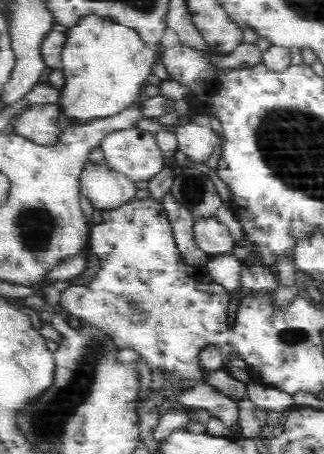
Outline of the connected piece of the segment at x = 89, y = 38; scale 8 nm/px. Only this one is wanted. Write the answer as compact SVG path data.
M84 17L76 27L66 32L66 47L62 51L62 73L65 77L60 89L60 100L57 102L62 120L68 125L90 125L92 121L114 117L128 109L136 101L144 99L144 89L152 67L159 58L159 53L152 47L147 47L139 40L137 33L121 25L114 25L105 19Z

